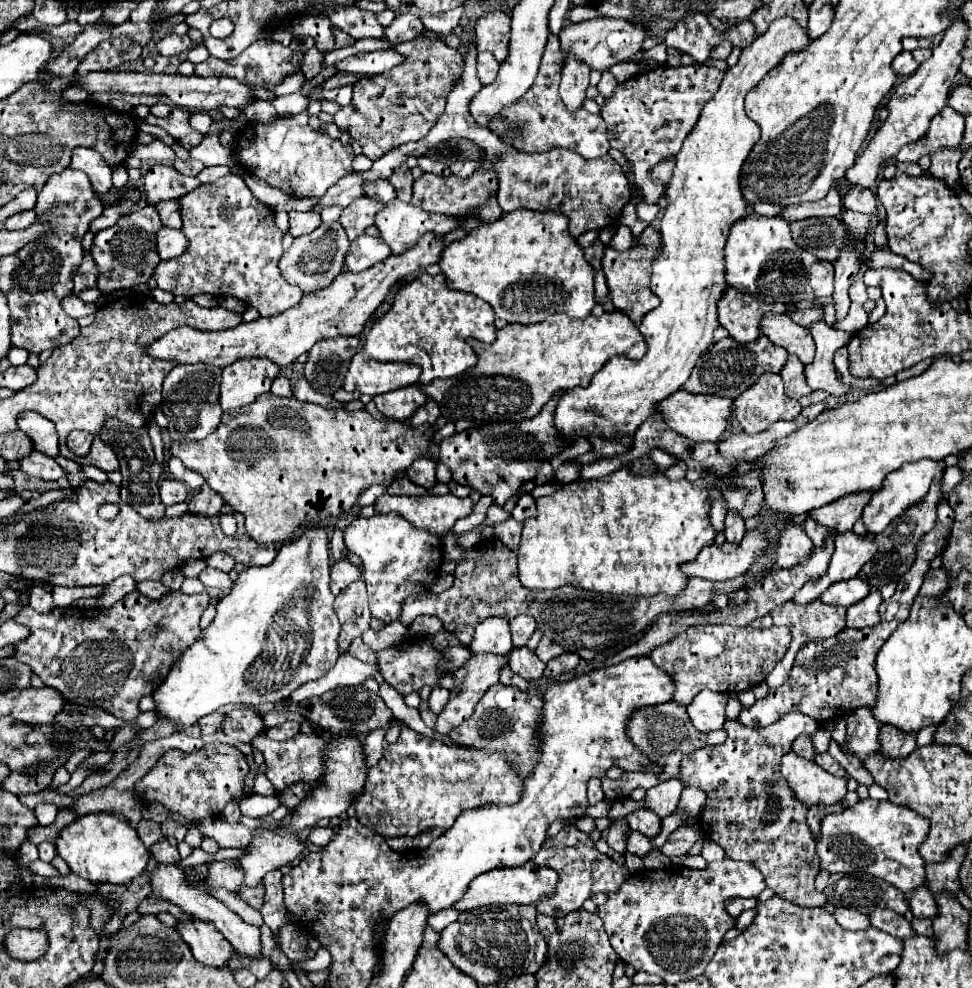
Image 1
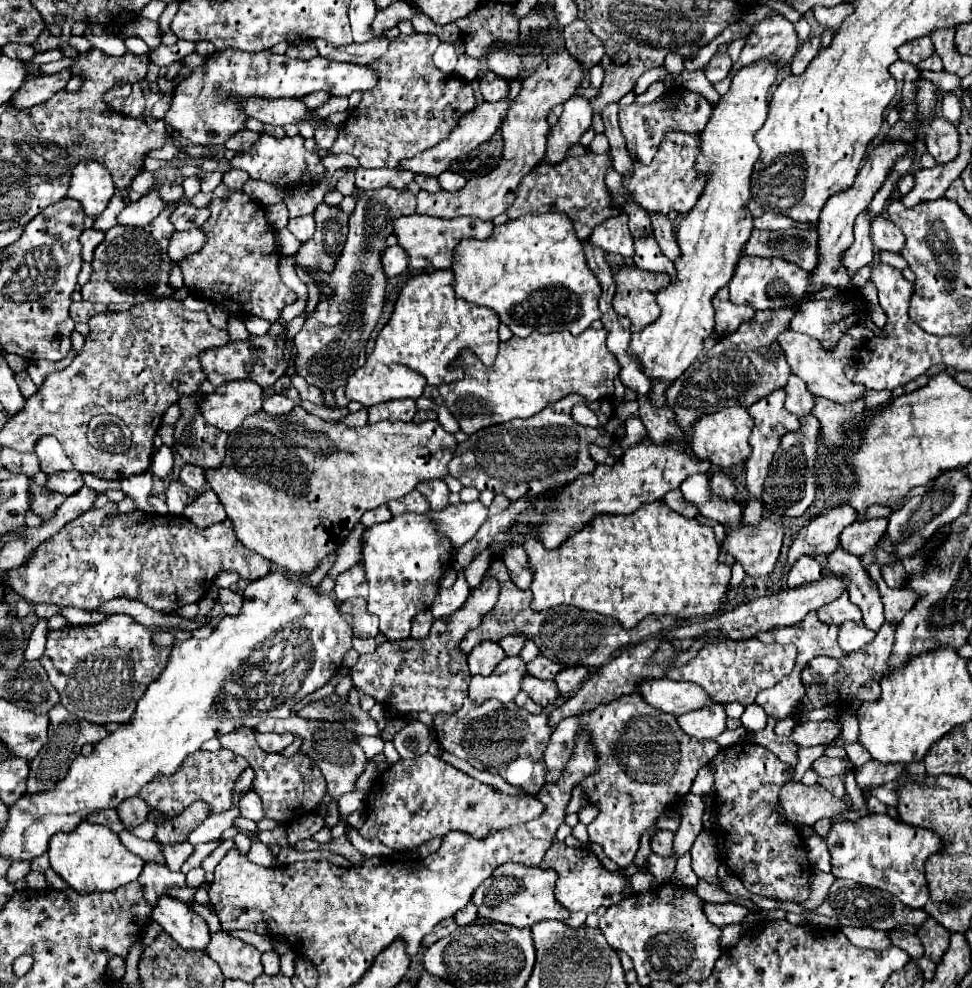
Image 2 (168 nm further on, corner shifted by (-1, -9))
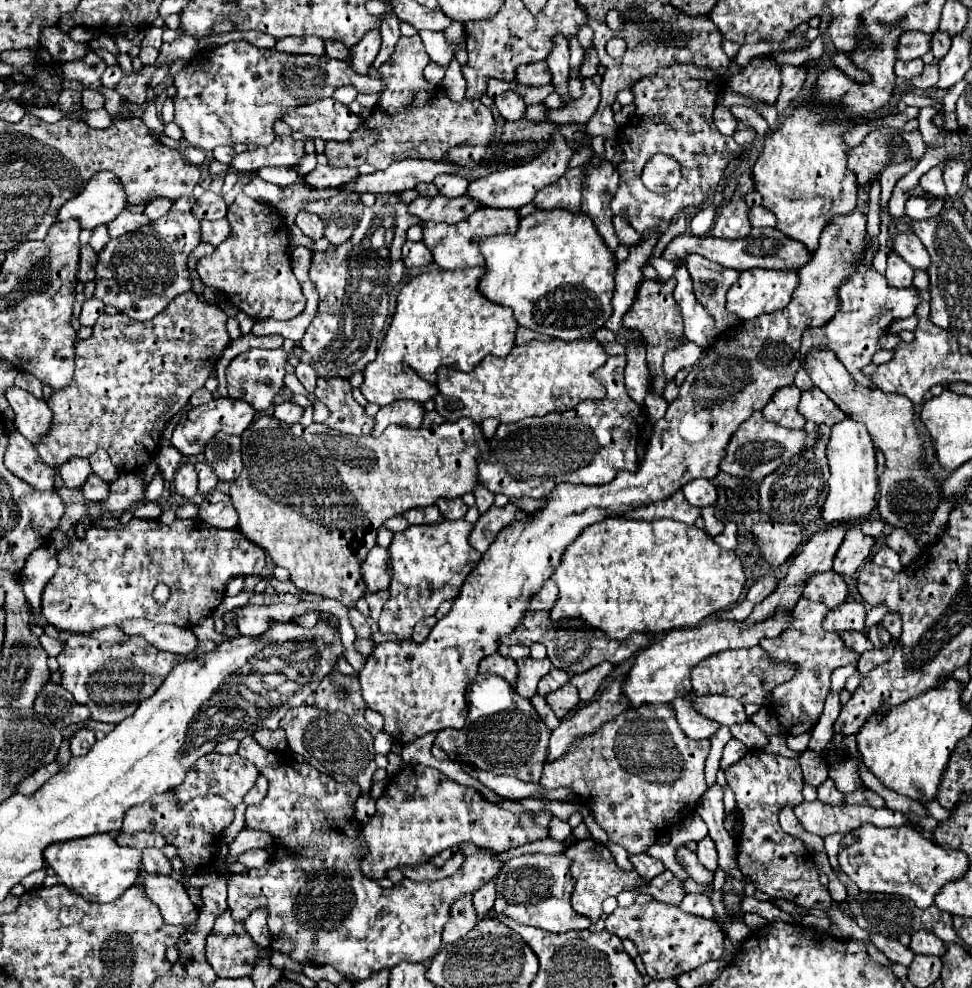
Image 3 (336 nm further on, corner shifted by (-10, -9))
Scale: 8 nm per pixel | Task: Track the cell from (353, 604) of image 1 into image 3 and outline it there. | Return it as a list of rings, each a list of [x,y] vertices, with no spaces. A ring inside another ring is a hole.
[[[380,592],[380,594],[368,594],[368,596],[366,596],[368,606],[370,606],[370,616],[372,616],[374,620],[378,620],[380,610],[382,610],[382,606],[384,606],[384,602],[386,602],[386,596],[388,596],[388,592]]]

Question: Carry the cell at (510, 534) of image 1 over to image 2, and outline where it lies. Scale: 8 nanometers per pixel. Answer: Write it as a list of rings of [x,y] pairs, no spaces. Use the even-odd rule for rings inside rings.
[[[523,546],[507,548],[505,566],[507,566],[507,572],[509,572],[513,584],[521,590],[529,590],[529,586],[533,582],[533,570],[529,566],[529,558],[527,558]]]

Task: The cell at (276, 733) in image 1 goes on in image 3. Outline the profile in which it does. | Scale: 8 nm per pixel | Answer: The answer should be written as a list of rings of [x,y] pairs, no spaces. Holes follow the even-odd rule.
[[[262,728],[262,730],[258,730],[254,734],[254,738],[258,740],[260,746],[264,746],[266,750],[272,750],[272,752],[284,752],[288,748],[286,734],[284,734],[282,728],[278,728],[278,730],[266,730],[266,728]]]

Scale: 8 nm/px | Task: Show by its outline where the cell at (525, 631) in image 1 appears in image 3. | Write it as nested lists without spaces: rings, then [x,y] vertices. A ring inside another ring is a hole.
[[[516,644],[516,646],[500,646],[498,650],[500,654],[512,658],[512,660],[522,660],[522,658],[528,658],[530,656],[530,648],[528,646],[522,646],[522,644]]]

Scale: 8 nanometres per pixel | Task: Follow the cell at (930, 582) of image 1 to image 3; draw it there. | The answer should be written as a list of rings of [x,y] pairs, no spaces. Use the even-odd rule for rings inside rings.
[[[888,612],[882,618],[882,624],[890,632],[892,638],[900,638],[900,634],[902,634],[902,618],[900,618],[900,612]]]

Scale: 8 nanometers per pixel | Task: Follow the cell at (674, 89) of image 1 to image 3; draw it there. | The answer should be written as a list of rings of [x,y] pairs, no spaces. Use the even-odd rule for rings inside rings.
[[[726,108],[726,116],[714,116],[714,124],[716,124],[716,128],[718,128],[722,134],[726,134],[726,136],[734,136],[736,126],[738,126],[736,118],[730,114],[728,108]]]

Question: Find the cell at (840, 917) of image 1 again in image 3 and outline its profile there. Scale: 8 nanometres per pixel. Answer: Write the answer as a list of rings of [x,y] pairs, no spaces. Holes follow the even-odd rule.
[[[870,934],[870,940],[892,962],[898,962],[898,964],[904,964],[904,966],[908,966],[912,962],[912,950],[908,946],[900,944],[898,940],[882,936],[882,934]]]

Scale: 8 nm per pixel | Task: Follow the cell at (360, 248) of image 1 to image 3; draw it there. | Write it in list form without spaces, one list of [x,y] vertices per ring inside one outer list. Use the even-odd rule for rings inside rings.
[[[406,242],[402,248],[402,260],[406,268],[420,268],[432,262],[432,252],[422,242]]]

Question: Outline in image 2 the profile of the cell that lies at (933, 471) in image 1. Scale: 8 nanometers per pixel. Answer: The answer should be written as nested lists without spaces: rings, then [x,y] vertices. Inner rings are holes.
[[[885,518],[853,522],[839,534],[839,546],[849,554],[855,554],[857,558],[861,558],[867,550],[871,550],[879,542],[885,530],[887,530]]]

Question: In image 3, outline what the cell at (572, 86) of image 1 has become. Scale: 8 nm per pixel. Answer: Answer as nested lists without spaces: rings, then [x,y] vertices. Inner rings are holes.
[[[554,128],[554,132],[552,132],[552,142],[550,142],[548,148],[536,158],[536,162],[530,162],[530,164],[526,164],[526,166],[508,168],[508,170],[494,172],[494,174],[490,174],[490,176],[478,178],[478,180],[470,182],[466,196],[472,196],[472,200],[478,200],[480,204],[492,206],[492,208],[520,208],[520,206],[532,202],[538,190],[542,190],[544,186],[554,184],[554,182],[568,170],[568,162],[570,162],[570,158],[572,158],[576,152],[578,152],[578,146],[568,144],[568,140],[562,136],[560,128]]]

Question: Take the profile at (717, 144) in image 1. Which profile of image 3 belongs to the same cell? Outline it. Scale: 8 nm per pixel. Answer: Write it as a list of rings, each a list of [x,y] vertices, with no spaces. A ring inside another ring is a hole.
[[[744,170],[738,176],[738,184],[736,190],[730,198],[730,202],[726,206],[720,208],[714,226],[710,230],[710,234],[714,238],[726,238],[726,240],[740,240],[746,238],[752,230],[752,224],[748,220],[750,214],[750,206],[746,204],[746,196],[752,194],[754,188],[754,176],[750,170]]]

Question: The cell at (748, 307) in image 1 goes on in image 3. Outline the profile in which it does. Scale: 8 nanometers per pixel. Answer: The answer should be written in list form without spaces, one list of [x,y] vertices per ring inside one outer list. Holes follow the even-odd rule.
[[[692,254],[690,262],[686,258],[686,266],[694,280],[696,298],[706,308],[706,312],[714,318],[716,328],[726,330],[740,324],[742,320],[730,318],[730,312],[726,310],[726,292],[738,280],[738,272],[728,270],[716,262],[710,262],[698,254]]]

